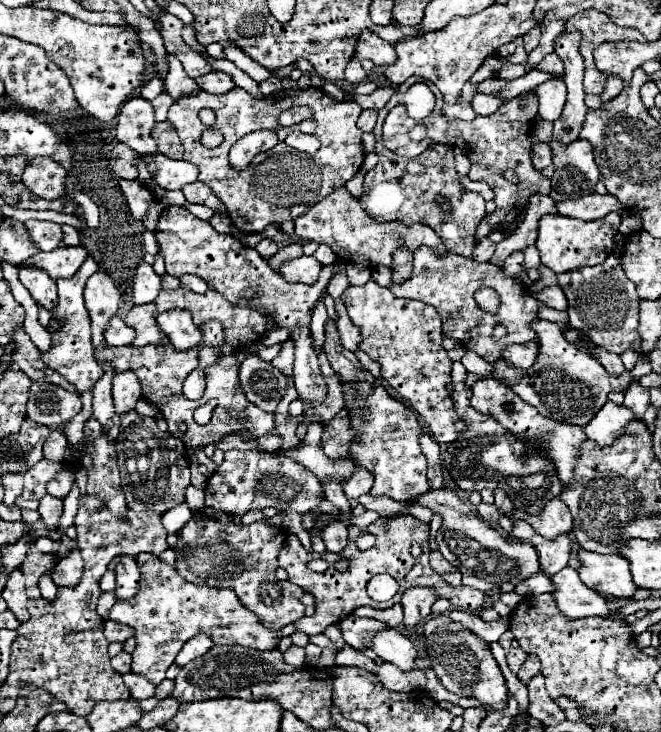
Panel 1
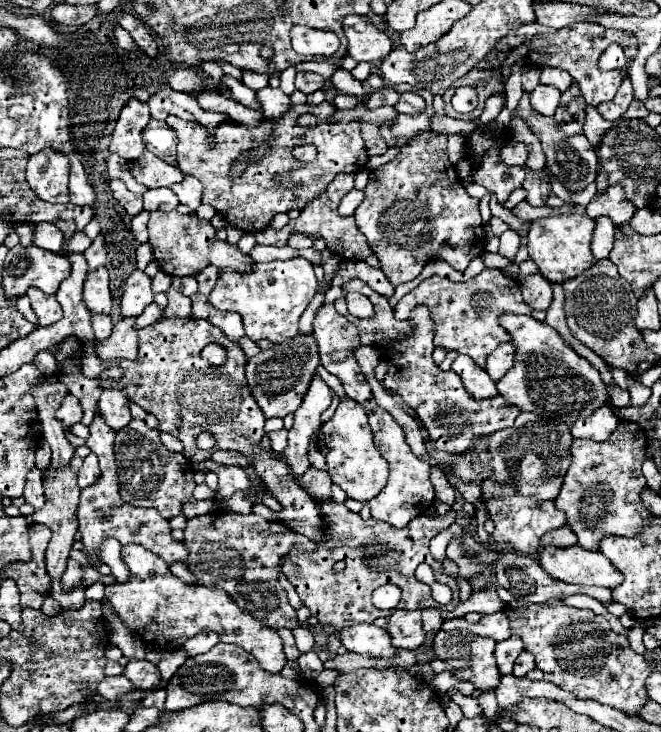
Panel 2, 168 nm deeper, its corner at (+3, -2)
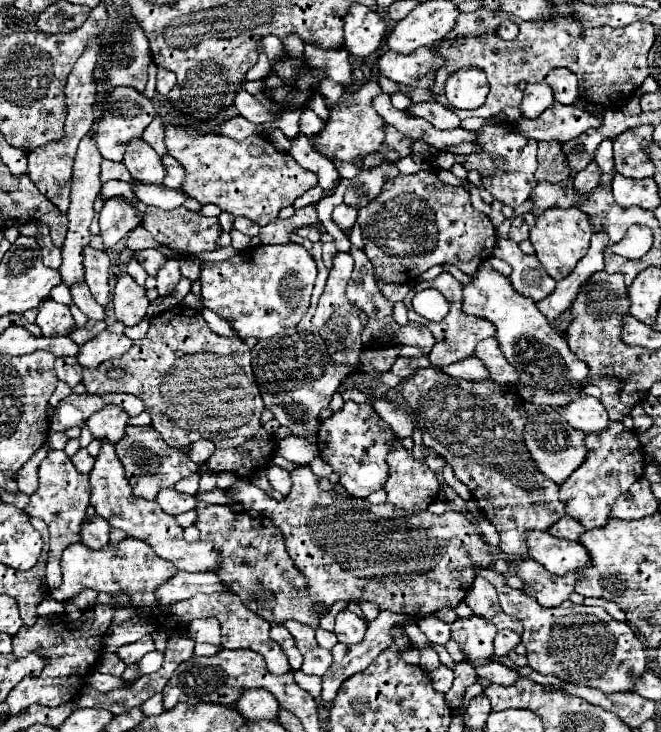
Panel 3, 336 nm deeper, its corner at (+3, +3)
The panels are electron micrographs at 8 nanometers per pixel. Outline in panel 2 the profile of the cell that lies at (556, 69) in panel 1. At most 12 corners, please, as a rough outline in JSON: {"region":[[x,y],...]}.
{"region":[[555,67],[541,69],[541,83],[565,91],[571,75]]}

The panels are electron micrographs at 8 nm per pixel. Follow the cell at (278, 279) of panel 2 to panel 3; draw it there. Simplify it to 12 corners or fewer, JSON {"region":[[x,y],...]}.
{"region":[[301,244],[205,262],[201,298],[239,338],[293,328],[317,266]]}

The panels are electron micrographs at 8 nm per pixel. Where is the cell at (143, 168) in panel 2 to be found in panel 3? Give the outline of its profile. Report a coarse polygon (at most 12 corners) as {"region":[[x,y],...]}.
{"region":[[141,138],[127,142],[123,164],[143,184],[161,184],[165,166]]}

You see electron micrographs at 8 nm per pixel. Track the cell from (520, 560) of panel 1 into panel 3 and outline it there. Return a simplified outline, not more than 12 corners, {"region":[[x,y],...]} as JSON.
{"region":[[523,560],[525,592],[545,608],[569,598],[577,574],[555,578],[539,562]]}

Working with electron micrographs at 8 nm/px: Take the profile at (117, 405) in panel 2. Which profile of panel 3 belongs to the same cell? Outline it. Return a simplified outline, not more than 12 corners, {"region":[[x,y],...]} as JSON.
{"region":[[107,406],[87,420],[95,440],[117,444],[127,418],[119,406]]}

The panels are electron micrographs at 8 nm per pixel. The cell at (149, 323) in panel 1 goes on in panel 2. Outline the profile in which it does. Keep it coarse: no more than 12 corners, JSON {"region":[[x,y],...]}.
{"region":[[135,317],[115,323],[111,337],[97,343],[101,359],[135,359]]}

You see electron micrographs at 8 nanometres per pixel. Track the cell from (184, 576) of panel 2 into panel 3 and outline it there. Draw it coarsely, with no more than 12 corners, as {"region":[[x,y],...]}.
{"region":[[177,572],[157,588],[157,602],[169,606],[197,592],[227,586],[211,572]]}

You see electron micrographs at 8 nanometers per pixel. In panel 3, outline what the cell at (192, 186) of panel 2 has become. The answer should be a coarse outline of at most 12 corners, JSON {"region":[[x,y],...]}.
{"region":[[169,154],[161,156],[167,170],[163,186],[179,190],[183,170]]}

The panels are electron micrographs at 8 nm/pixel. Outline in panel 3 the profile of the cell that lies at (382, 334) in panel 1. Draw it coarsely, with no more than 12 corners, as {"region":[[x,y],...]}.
{"region":[[435,368],[403,380],[423,444],[499,548],[565,516],[523,442],[517,386]]}

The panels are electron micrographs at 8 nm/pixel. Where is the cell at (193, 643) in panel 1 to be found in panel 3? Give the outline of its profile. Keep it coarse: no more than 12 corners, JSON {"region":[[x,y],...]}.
{"region":[[217,618],[189,624],[195,642],[221,642]]}

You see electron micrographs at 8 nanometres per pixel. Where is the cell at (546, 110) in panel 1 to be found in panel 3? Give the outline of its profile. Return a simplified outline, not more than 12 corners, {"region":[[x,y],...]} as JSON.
{"region":[[545,82],[523,90],[521,116],[535,120],[551,106],[553,92]]}

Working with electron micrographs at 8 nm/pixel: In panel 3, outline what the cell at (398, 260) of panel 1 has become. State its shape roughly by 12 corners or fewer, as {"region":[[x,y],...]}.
{"region":[[399,174],[359,210],[375,276],[473,276],[497,242],[469,192]]}

